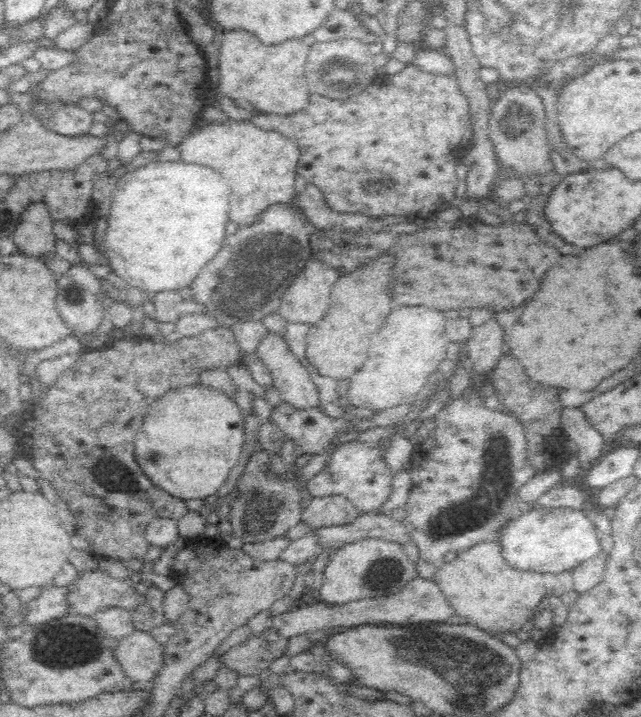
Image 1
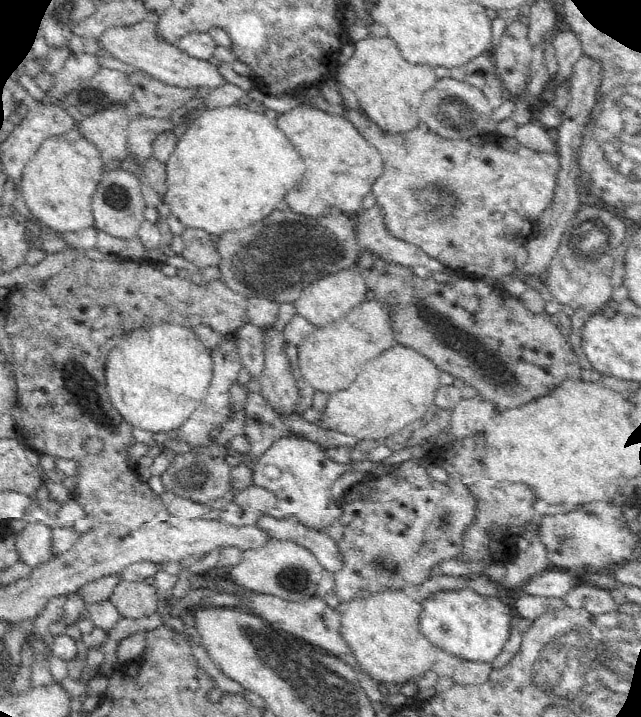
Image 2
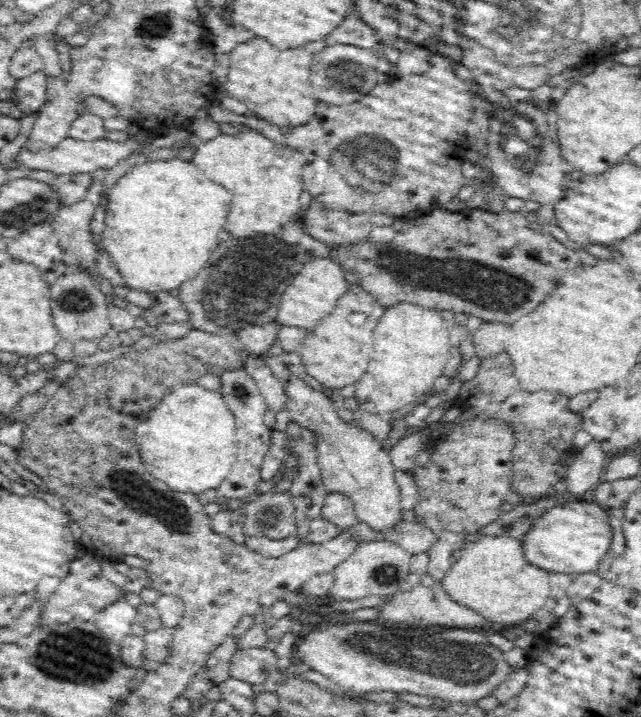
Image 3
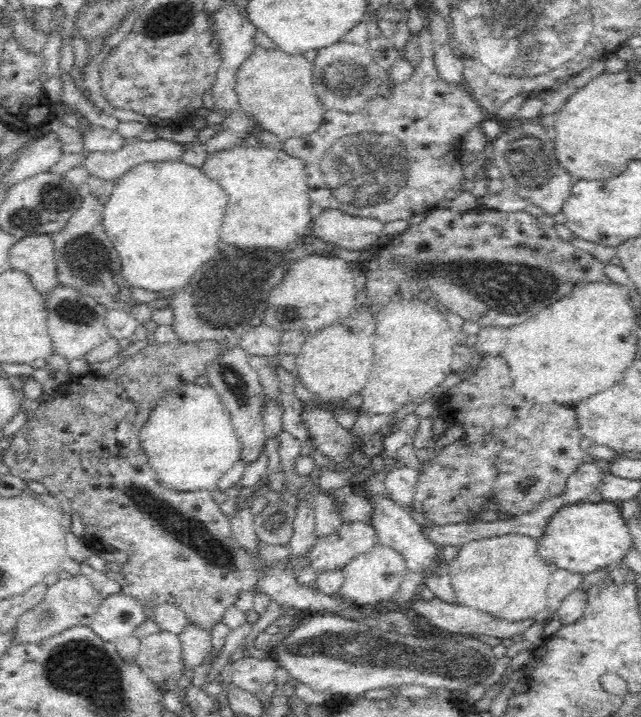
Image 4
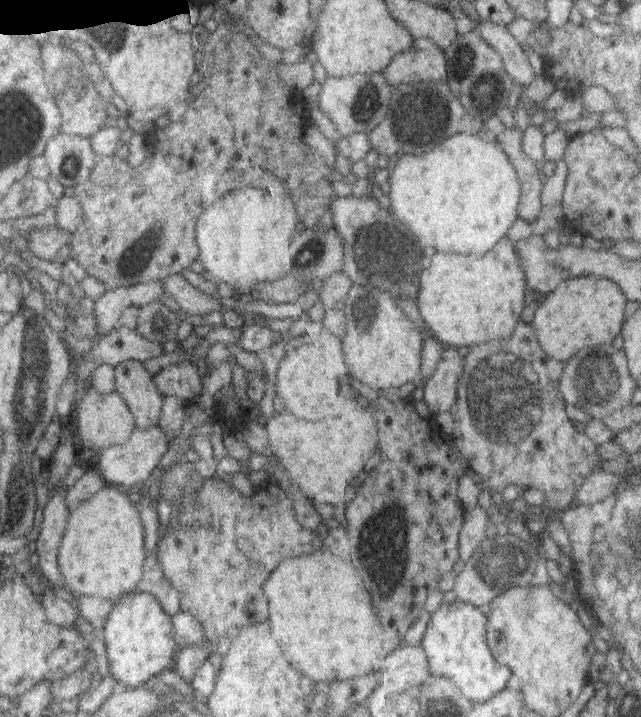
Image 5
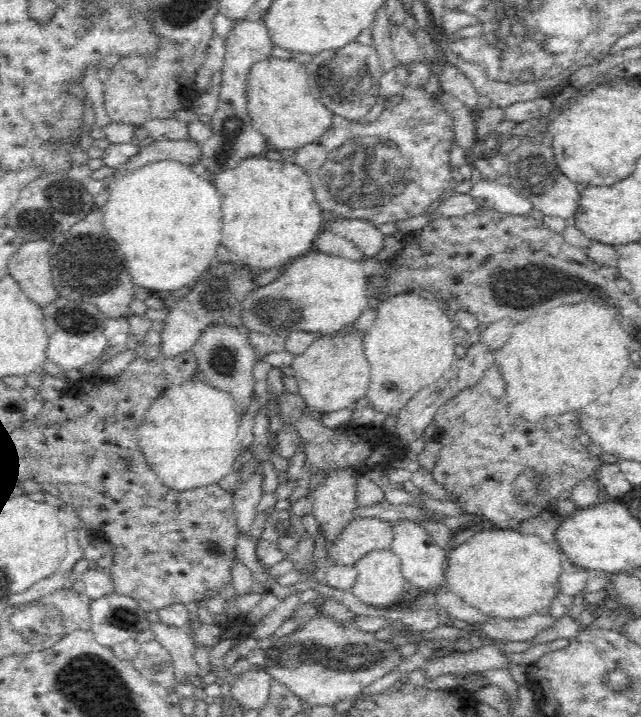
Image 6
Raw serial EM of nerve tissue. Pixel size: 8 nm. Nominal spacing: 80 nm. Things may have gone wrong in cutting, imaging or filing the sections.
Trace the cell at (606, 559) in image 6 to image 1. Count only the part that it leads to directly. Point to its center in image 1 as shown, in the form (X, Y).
(544, 540)

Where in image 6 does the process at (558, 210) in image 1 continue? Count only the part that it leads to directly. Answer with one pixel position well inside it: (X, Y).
(619, 215)

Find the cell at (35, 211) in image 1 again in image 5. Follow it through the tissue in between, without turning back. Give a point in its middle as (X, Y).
(423, 62)

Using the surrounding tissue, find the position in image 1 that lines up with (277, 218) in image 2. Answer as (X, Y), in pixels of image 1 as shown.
(227, 246)

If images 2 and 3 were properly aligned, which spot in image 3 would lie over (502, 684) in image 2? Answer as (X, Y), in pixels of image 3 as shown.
(618, 577)

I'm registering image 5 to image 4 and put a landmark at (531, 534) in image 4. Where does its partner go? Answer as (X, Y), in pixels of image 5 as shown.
(143, 575)

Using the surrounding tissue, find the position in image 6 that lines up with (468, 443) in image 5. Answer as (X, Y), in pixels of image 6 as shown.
(412, 205)

